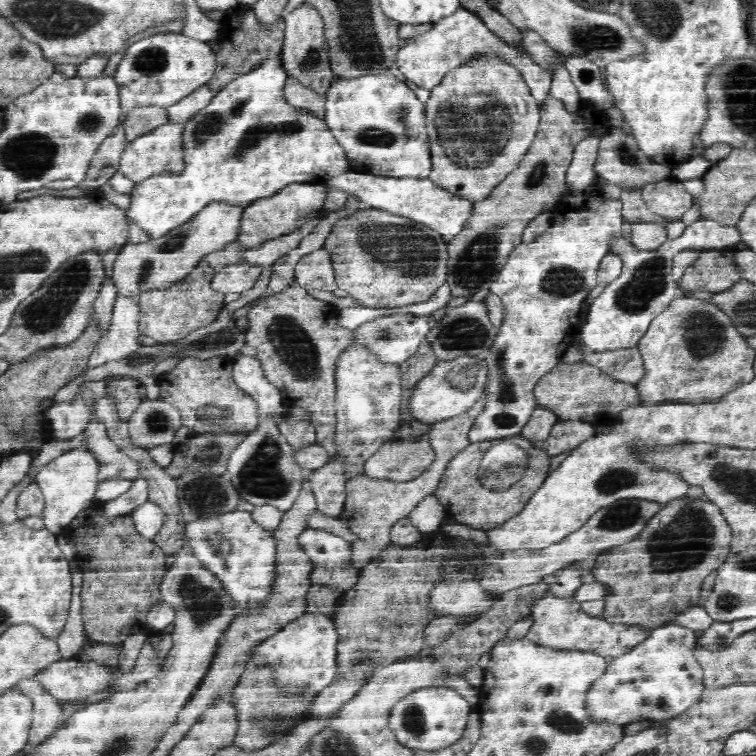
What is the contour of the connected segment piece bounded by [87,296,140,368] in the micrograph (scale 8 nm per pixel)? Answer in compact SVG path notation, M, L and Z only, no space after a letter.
M125 296L118 297L113 307L110 332L101 338L98 348L90 355L88 368L98 367L107 360L122 358L140 345L137 341L139 307Z

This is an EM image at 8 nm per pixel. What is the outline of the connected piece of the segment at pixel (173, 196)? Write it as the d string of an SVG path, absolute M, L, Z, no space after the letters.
M281 53L266 56L248 72L235 76L225 84L203 109L186 121L185 168L180 173L167 173L137 184L130 195L128 218L150 239L182 227L211 203L222 202L232 207L246 208L260 200L270 199L297 183L322 184L349 170L343 148L338 144L326 119L298 107L286 99L286 84L290 78L285 57Z

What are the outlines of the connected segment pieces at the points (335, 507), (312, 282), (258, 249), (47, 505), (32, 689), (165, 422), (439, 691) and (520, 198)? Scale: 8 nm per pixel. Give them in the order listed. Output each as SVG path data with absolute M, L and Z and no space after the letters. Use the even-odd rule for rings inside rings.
M337 458L330 459L322 468L314 471L310 479L314 481L318 510L329 517L340 517L346 506L346 484L339 470Z
M324 247L304 254L295 265L295 282L302 288L334 292L337 288L332 252Z
M324 212L318 220L314 220L314 223L305 224L300 229L294 230L291 234L280 236L279 238L262 242L254 248L245 248L239 252L240 261L247 262L252 266L258 266L261 269L264 266L272 266L278 258L288 254L290 250L298 247L303 238L309 235L309 233L315 228L318 222L328 212Z
M80 449L65 452L41 468L35 478L45 498L40 515L46 528L60 534L80 512L86 511L96 502L98 471L96 459Z
M22 678L18 680L16 687L30 696L33 703L27 744L31 746L40 745L50 738L55 732L55 728L58 727L58 718L62 714L59 700L38 685L34 678Z
M159 398L140 403L126 424L133 444L146 448L174 444L175 432L182 425L175 407Z
M449 687L418 688L391 704L387 720L400 743L410 748L434 750L455 743L475 706Z
M552 96L542 102L539 115L537 135L528 152L522 157L521 164L513 172L510 172L498 186L494 186L492 192L484 200L473 202L473 208L464 221L462 232L458 232L447 243L450 253L447 282L451 288L452 296L480 297L480 294L490 288L491 282L497 276L499 269L506 264L509 255L523 243L523 233L530 222L542 212L556 209L567 196L569 189L567 179L574 147L586 135L596 133L602 136L609 128L608 121L602 118L602 113L595 110L591 104L583 104L578 110L578 118L573 118L571 114L566 112L564 103Z

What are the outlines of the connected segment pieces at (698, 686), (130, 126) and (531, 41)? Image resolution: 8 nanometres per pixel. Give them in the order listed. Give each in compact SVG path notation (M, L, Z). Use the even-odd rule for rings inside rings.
M672 624L656 627L645 644L635 647L625 656L608 659L602 676L598 676L586 689L583 700L583 712L590 724L602 726L611 724L621 726L641 722L665 722L679 716L698 700L703 689L703 667L698 665L694 655L697 644L696 634L689 628Z
M151 104L128 107L121 119L121 128L124 129L127 140L131 141L168 121L167 106Z
M524 31L524 44L528 55L544 72L553 76L558 68L565 68L569 55L550 48L537 34Z

